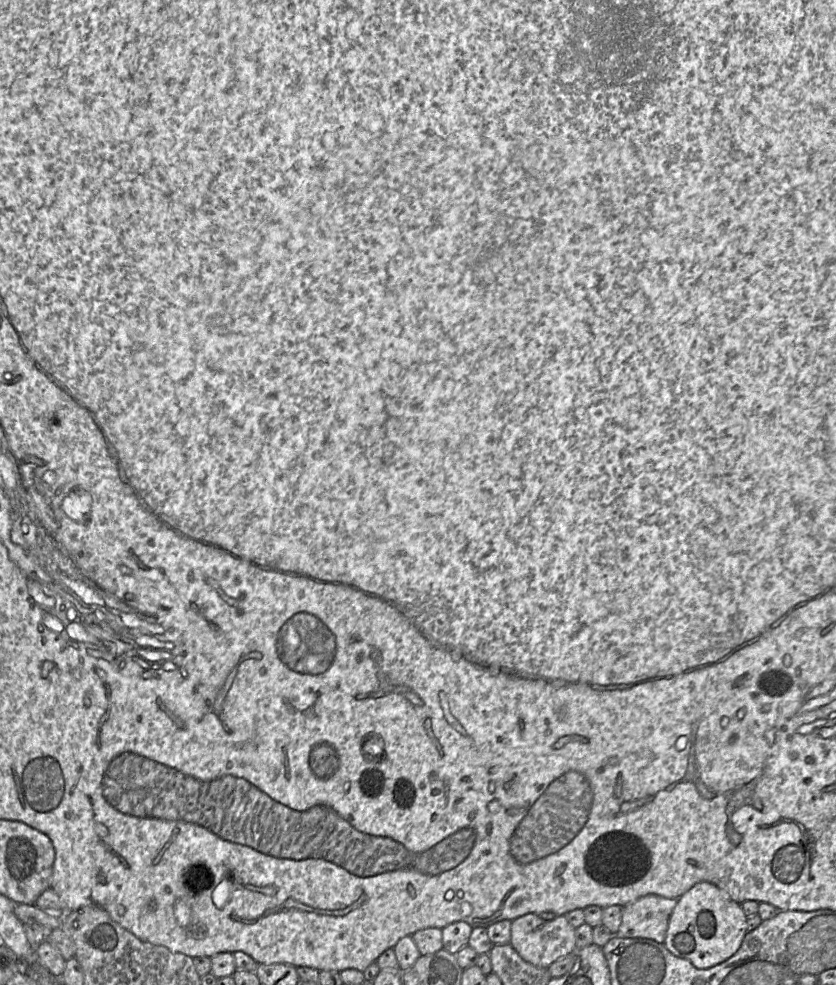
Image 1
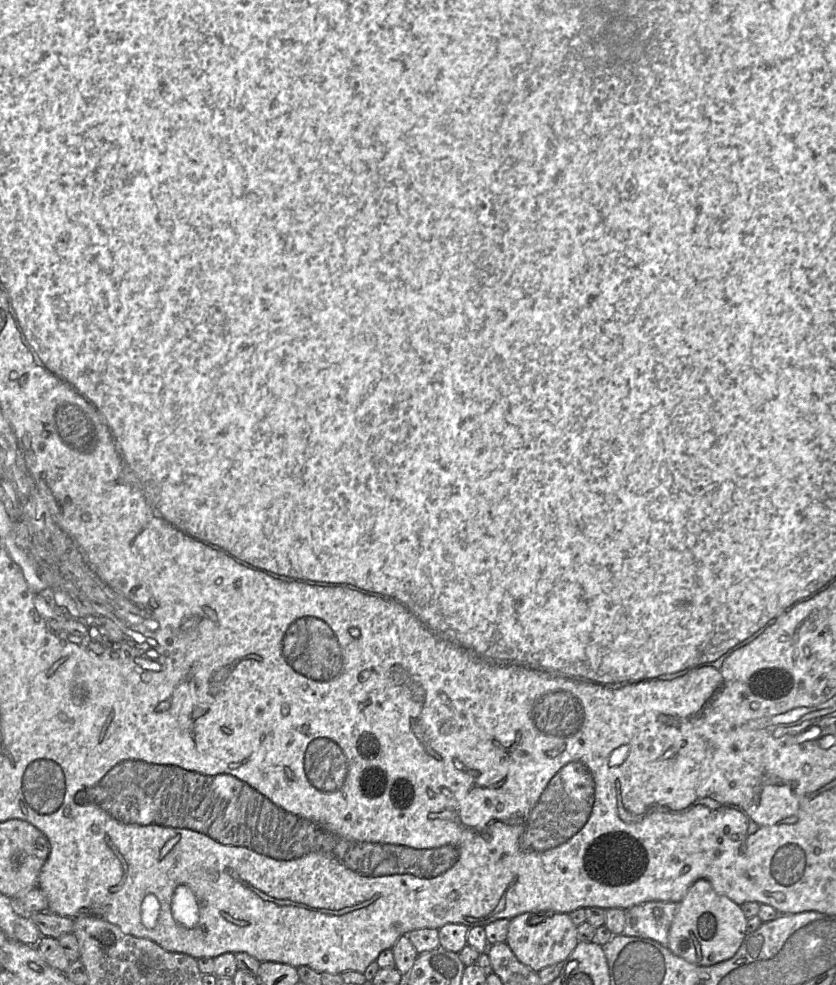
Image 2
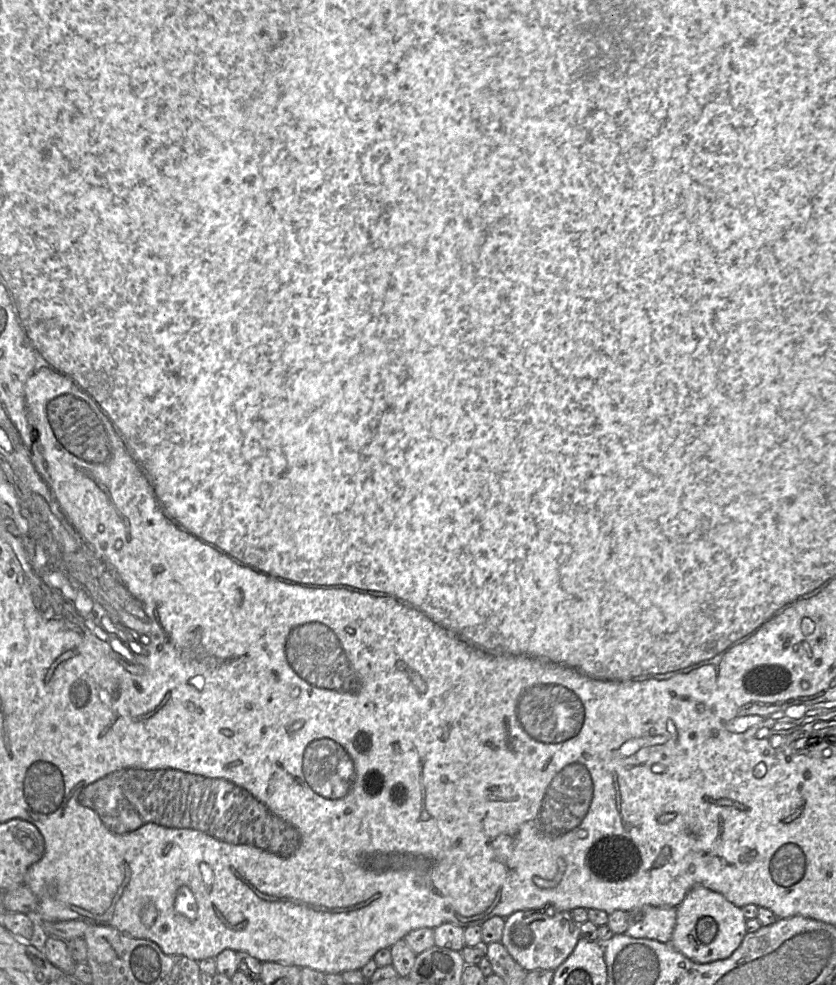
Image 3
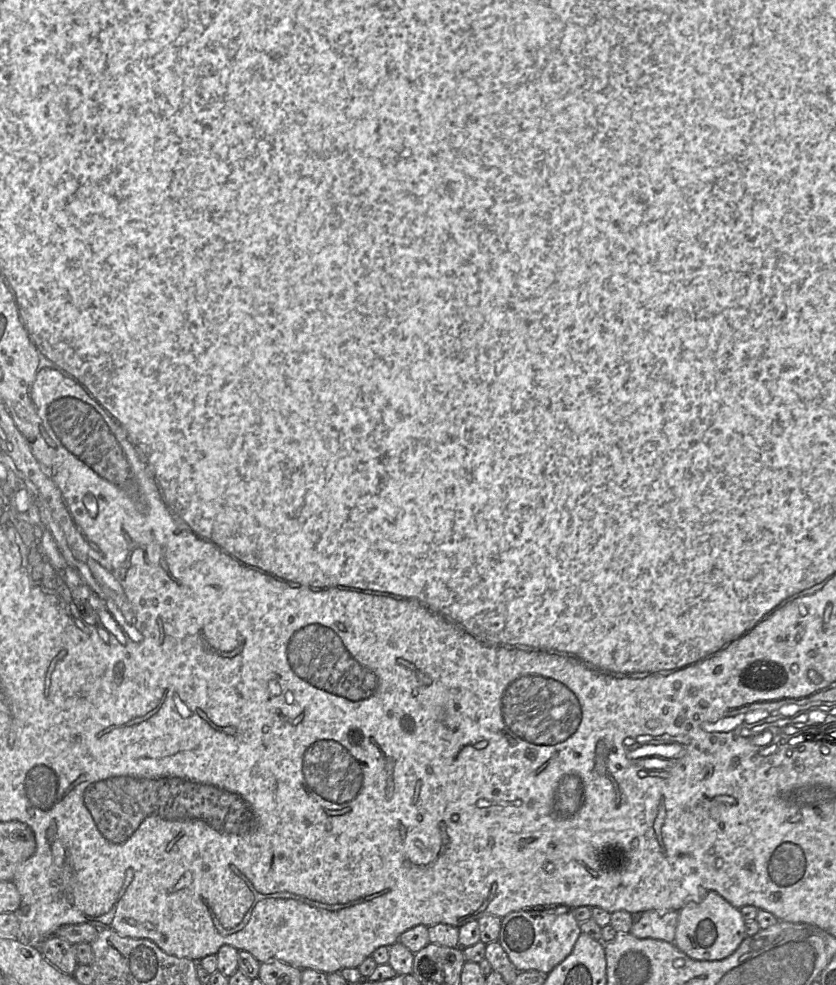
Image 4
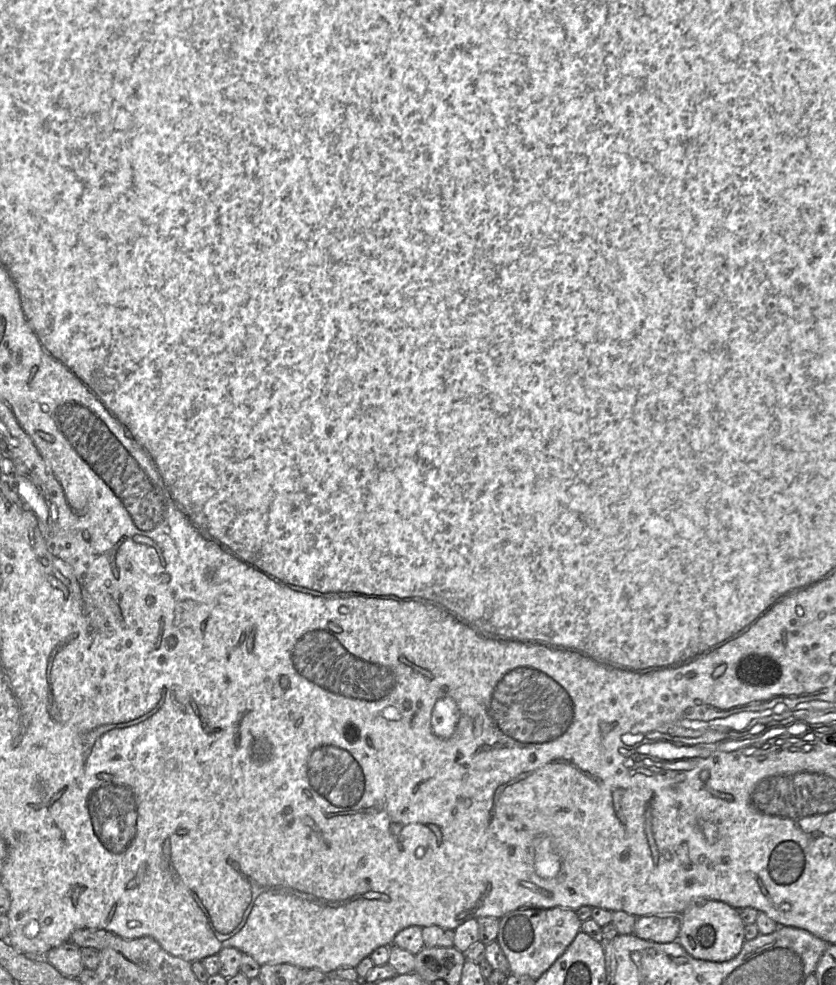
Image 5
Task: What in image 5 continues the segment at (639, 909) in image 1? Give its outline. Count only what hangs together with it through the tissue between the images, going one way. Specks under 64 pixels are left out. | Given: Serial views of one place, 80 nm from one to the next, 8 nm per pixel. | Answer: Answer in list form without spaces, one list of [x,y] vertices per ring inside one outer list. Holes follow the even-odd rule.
[[[682,914],[641,916],[636,919],[634,935],[657,943],[675,942],[681,925]]]

